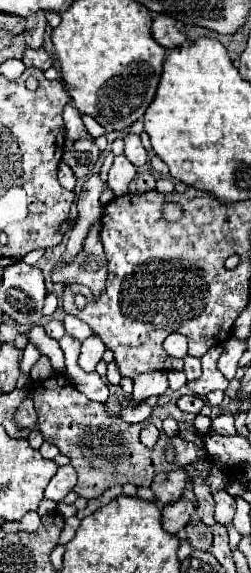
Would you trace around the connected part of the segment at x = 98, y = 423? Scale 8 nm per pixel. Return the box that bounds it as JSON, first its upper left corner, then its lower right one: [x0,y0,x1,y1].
[31,374,211,500]

